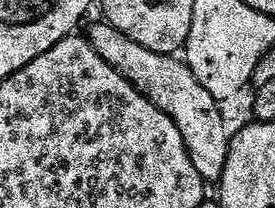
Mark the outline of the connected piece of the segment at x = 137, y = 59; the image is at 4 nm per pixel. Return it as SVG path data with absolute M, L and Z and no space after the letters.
M105 21L99 23L99 27L94 32L89 32L88 35L96 53L100 53L100 57L104 57L104 61L108 61L108 65L115 67L138 92L144 97L148 97L168 117L172 117L176 129L180 129L180 137L184 137L184 145L188 149L192 165L196 165L196 173L200 173L200 177L207 184L217 184L221 180L224 165L228 161L232 138L231 132L229 130L226 132L226 119L222 116L221 109L218 108L221 107L219 100L214 99L212 93L208 93L208 89L204 89L204 85L200 85L200 81L194 76L192 69L187 67L181 58L152 53L148 49L136 45L136 41L121 35L109 23Z

